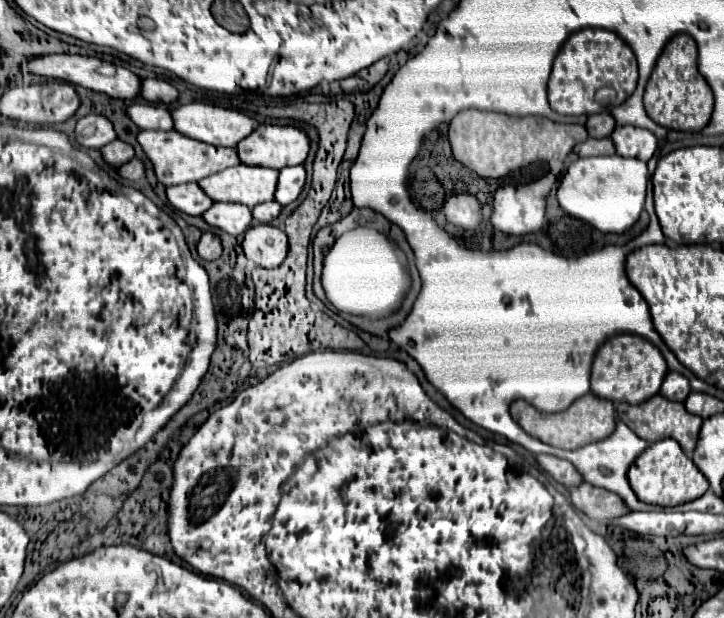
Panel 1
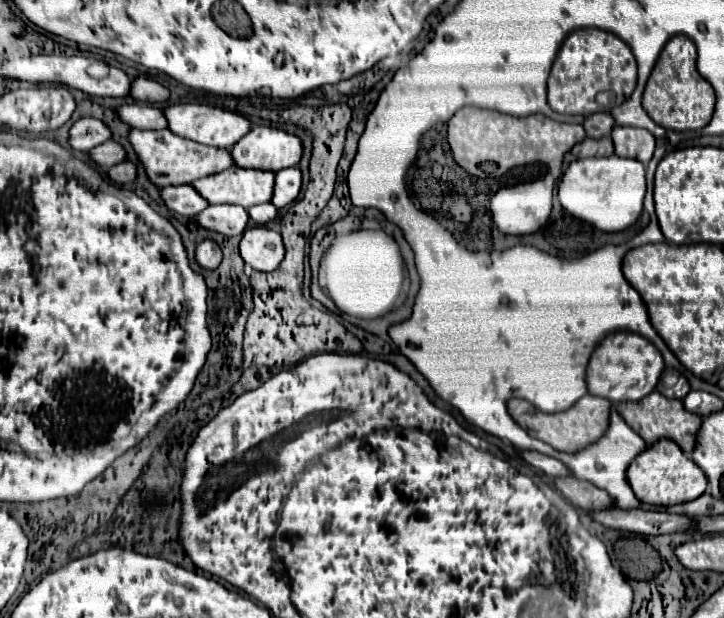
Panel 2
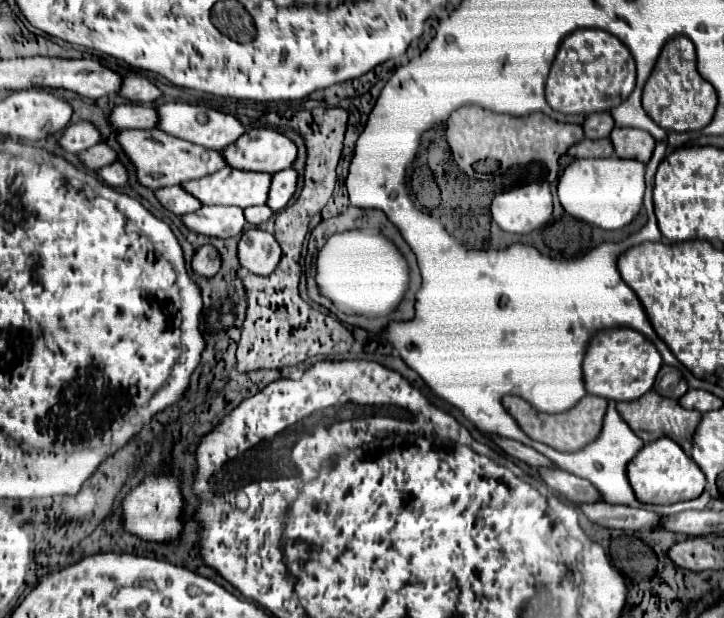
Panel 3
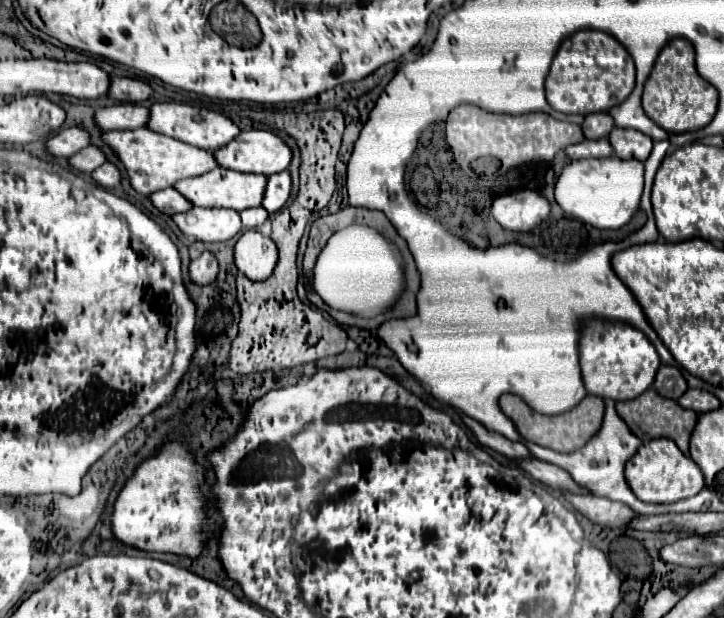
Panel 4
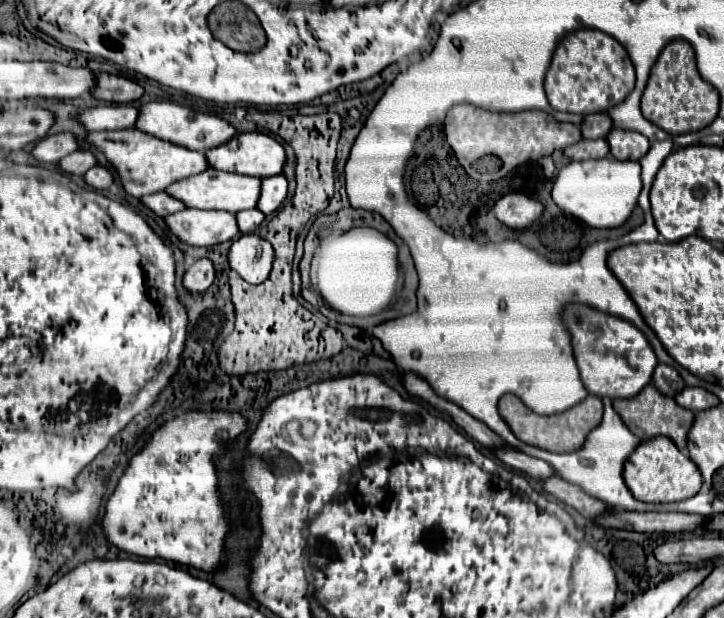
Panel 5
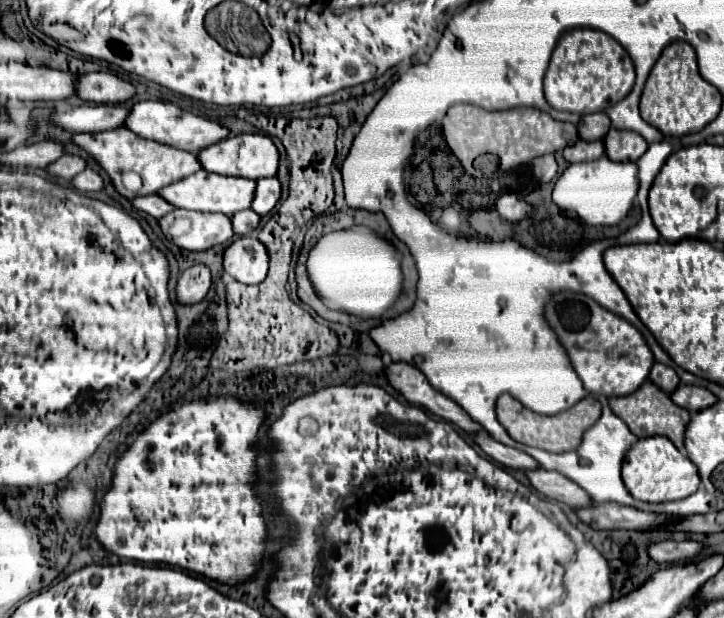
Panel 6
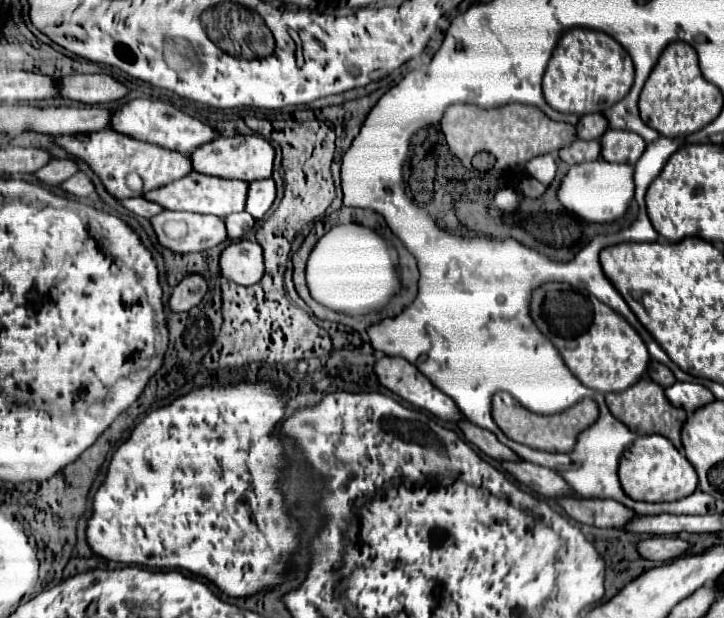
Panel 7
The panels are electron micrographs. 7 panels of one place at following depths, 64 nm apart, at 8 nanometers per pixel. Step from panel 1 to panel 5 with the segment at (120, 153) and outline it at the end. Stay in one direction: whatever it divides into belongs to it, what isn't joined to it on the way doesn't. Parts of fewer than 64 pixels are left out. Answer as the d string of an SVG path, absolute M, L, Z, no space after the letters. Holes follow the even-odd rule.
M74 152L74 154L68 154L66 158L62 158L58 162L58 168L70 176L82 176L86 170L90 170L92 166L96 164L92 152Z

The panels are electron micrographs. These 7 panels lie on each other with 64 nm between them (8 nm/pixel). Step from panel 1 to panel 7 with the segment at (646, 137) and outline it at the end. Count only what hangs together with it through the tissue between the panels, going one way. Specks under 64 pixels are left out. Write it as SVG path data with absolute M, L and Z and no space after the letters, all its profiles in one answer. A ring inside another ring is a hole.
M606 130L600 138L602 144L602 158L606 162L626 162L634 166L642 156L646 142L628 130Z

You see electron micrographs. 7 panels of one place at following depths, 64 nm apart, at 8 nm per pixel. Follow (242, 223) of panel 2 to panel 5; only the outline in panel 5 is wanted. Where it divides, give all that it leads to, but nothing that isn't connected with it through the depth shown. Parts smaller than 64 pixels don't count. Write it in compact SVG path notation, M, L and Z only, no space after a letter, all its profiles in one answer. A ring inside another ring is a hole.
M184 208L164 220L168 230L188 246L214 246L228 242L238 234L234 214L224 210Z

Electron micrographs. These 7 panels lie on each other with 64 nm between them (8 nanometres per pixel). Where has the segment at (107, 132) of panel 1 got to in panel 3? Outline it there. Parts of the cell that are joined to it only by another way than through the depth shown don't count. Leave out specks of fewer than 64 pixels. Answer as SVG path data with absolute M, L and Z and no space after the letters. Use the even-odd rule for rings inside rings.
M76 122L76 124L70 124L62 132L62 138L58 140L58 146L66 152L78 154L82 150L92 148L98 142L100 142L100 132L90 122Z

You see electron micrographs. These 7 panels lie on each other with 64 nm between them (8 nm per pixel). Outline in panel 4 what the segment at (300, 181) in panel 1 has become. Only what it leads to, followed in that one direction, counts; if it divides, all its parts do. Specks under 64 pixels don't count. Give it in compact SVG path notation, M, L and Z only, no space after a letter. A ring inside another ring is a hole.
M284 170L282 174L272 174L268 178L268 184L266 184L262 208L268 214L278 212L286 204L286 200L290 198L290 188L292 188L292 180L290 180L288 170Z

